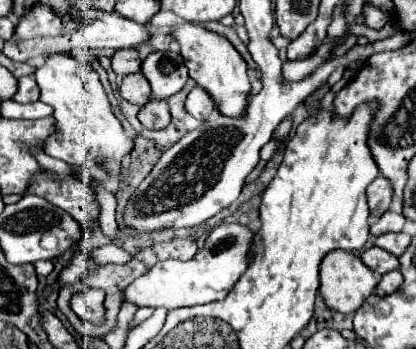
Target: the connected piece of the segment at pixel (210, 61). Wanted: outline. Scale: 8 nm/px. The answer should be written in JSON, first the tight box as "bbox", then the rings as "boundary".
{"bbox":[172,23,250,117],"boundary":[[[182,23],[172,29],[172,37],[180,43],[180,53],[184,57],[184,65],[188,67],[190,77],[200,85],[216,103],[216,109],[226,117],[240,117],[248,105],[250,97],[250,81],[246,75],[246,61],[236,53],[236,49],[226,41],[226,37],[218,37],[212,31],[206,31],[194,23]]]}

